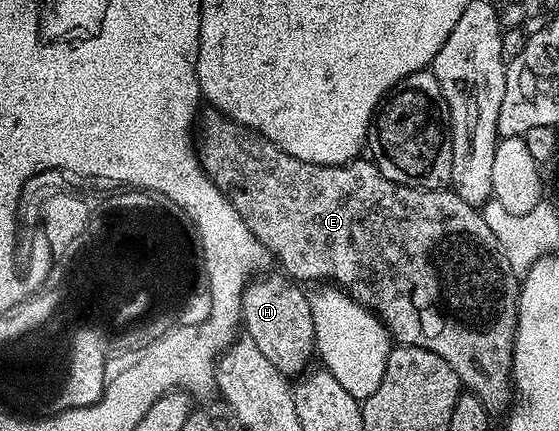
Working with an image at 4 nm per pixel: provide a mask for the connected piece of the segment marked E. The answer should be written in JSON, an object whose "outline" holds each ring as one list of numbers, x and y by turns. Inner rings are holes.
{"outline":[[214,109,205,111,202,112,197,123,197,154,200,167,216,183,219,190,231,200,233,209,241,217,241,221,247,226,249,233,254,235,256,241,263,246,264,252,271,254,272,251,273,254,279,255,279,263,284,267,282,270,292,280,302,281,304,284,330,281,332,284,338,285,352,299,378,315,396,344,404,347,420,347,437,353,437,357,441,357,441,361,446,361,449,369,453,369,453,373,457,373,460,384,483,402,488,413,495,413,495,411,503,413,508,410,513,399,511,362,513,361,521,283,517,278,517,273,509,265,497,237,493,237,493,229,489,229,489,225,485,225,480,208,469,205,469,201,465,201,456,191,450,189,426,191,424,187,406,187,389,181,389,177,385,177,381,173,381,169,377,169,375,162,367,157,356,157,350,163,343,163,339,167,322,167,316,163,301,161,297,157,285,153,277,145,273,145,273,141,257,134,256,131,242,127,239,123,230,122,227,116,222,115,220,111]]}

